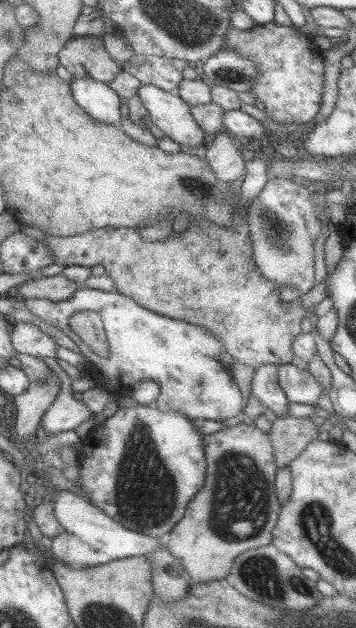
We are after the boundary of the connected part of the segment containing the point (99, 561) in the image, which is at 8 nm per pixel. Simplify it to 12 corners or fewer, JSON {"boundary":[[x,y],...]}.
{"boundary":[[68,531],[49,551],[80,569],[114,560]]}

